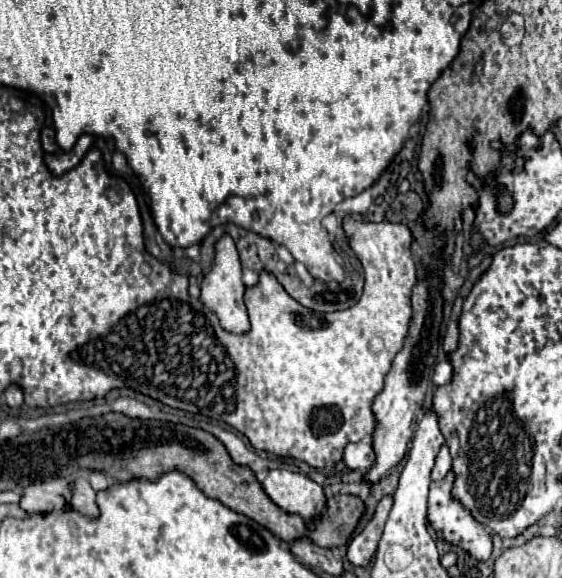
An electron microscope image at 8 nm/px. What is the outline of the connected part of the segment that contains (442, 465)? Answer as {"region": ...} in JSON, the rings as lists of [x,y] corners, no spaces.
{"region":[[[443,445],[443,447],[439,449],[439,453],[437,453],[437,457],[435,457],[435,467],[433,467],[431,477],[433,477],[433,479],[445,477],[445,473],[451,471],[451,461],[453,461],[453,459],[451,459],[451,455],[449,455],[449,447]]]}

